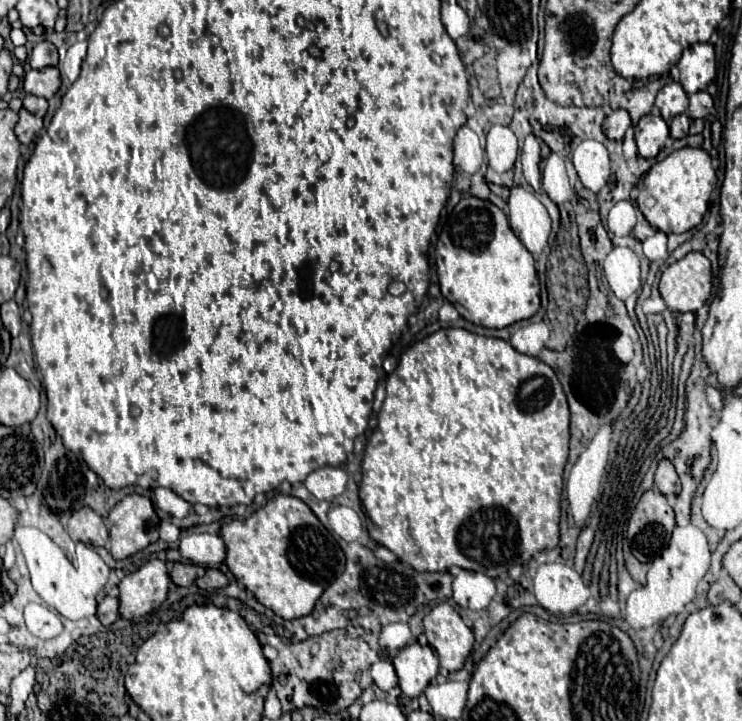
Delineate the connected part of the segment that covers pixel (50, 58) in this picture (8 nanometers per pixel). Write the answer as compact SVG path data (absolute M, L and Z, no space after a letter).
M41 41L33 47L31 57L29 57L29 65L33 69L43 69L49 65L57 65L57 49L53 43L49 41Z

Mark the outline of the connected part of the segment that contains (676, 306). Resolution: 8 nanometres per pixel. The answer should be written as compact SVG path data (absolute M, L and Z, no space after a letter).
M687 253L683 259L669 265L659 281L663 301L671 311L697 311L705 305L713 291L713 269L703 253Z

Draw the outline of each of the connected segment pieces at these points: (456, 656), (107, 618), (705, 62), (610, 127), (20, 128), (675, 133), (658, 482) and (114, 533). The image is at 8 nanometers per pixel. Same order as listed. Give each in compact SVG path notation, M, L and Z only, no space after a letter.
M435 605L423 617L423 629L429 645L439 655L439 665L447 671L459 671L473 649L473 631L449 605Z
M105 595L97 607L97 617L103 625L111 625L119 619L119 601L115 597Z
M697 43L683 51L679 61L681 87L687 95L705 91L707 85L715 79L715 51L709 43Z
M617 109L617 111L613 111L613 113L605 119L605 123L603 123L603 133L605 133L605 137L611 139L611 141L623 141L623 137L625 137L625 133L627 133L629 127L631 127L631 117L629 117L629 113L623 111L623 109Z
M27 109L19 111L19 123L15 125L15 135L23 145L29 145L35 139L35 135L41 131L41 127L43 127L41 119L31 115Z
M677 115L669 125L671 139L683 139L683 137L687 137L687 131L689 131L689 117L687 115Z
M661 461L659 467L657 467L657 473L655 473L655 487L659 493L663 495L679 495L681 491L681 483L679 483L679 477L677 477L677 471L675 467L671 465L671 461Z
M127 495L107 517L113 559L125 559L159 539L159 517L153 501L143 495Z

